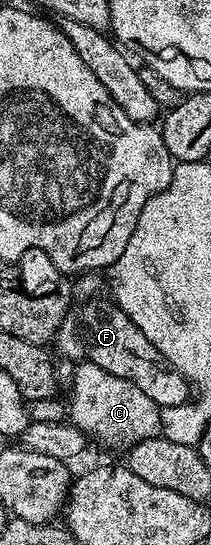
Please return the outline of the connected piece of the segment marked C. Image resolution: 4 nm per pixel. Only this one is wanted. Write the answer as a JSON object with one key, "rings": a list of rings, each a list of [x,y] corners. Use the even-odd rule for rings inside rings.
{"rings":[[[88,361],[76,364],[74,369],[75,374],[71,377],[69,421],[70,424],[76,425],[82,433],[86,433],[92,442],[100,441],[101,444],[108,445],[111,449],[126,451],[145,439],[160,436],[160,406],[155,405],[153,399],[149,399],[149,395],[145,395],[145,391],[141,391],[141,387],[137,387],[132,381],[126,381],[117,375],[109,375],[109,371]]]}

